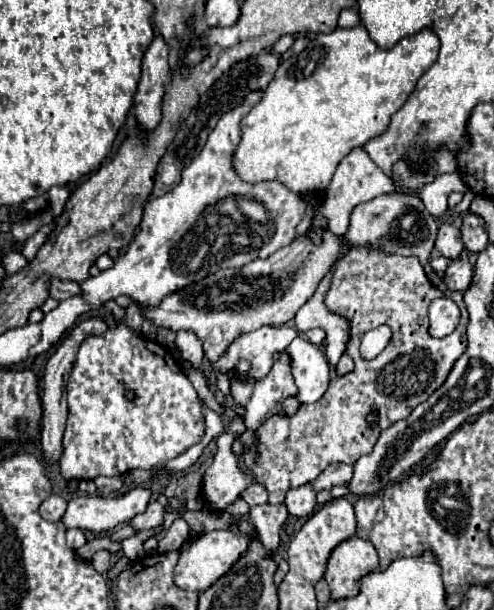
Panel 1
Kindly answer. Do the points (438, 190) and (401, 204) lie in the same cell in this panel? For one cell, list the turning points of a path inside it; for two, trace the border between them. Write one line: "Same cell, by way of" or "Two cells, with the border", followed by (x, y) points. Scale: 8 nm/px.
Two cells, with the border (413, 192), (416, 196), (419, 196), (427, 211), (433, 217), (439, 219)

